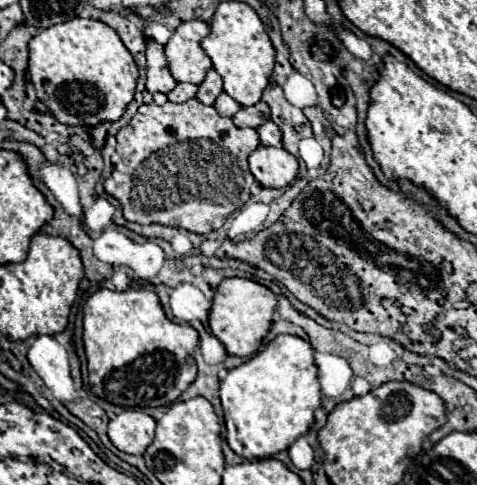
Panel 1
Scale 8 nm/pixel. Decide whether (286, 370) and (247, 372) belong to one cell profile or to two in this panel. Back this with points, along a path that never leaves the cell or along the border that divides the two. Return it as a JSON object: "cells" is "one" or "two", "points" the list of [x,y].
{"cells":"one","points":[[266,365]]}

